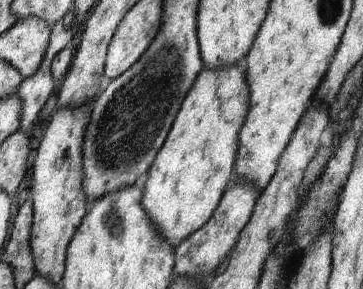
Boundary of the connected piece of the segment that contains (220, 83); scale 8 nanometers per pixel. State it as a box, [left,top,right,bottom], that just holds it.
[141,65,249,248]

